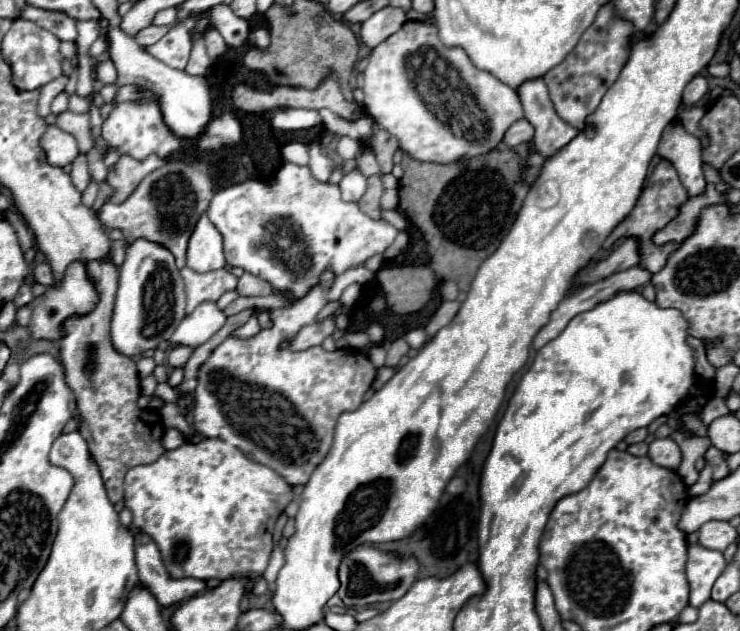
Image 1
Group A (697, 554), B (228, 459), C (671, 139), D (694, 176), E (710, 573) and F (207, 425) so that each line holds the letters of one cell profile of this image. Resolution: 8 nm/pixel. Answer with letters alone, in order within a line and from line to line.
A E
B
C D
F

